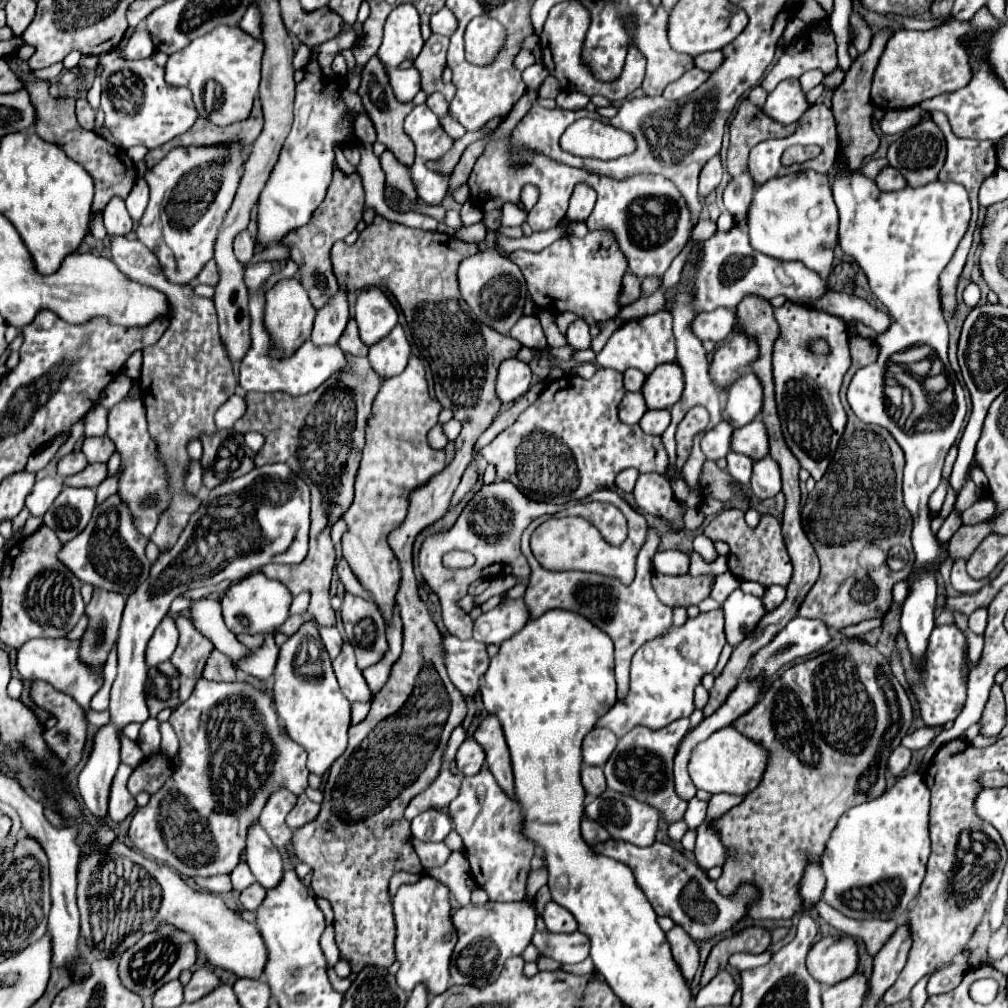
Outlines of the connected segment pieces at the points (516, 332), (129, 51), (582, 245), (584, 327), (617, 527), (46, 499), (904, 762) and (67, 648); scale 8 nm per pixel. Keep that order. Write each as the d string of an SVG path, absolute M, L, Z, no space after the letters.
M520 317L518 323L510 329L510 335L530 349L544 349L548 345L538 317Z
M142 21L136 31L132 33L130 41L128 41L128 47L122 51L122 57L126 59L144 59L144 57L150 57L154 53L154 43L152 43L152 37L146 29L146 23Z
M608 229L588 231L582 239L566 235L540 253L518 249L510 253L510 259L520 267L528 293L540 309L548 311L550 307L556 313L572 311L578 317L590 315L596 321L614 319L622 309L618 295L622 289L622 277L628 271L628 259L620 251L616 235Z
M576 319L574 323L570 323L568 327L568 343L574 347L574 349L588 349L590 347L590 325L584 321L584 319Z
M598 501L580 503L556 513L556 517L568 517L568 515L578 515L588 519L612 545L620 545L624 539L622 533L626 533L626 517L610 503L598 503Z
M44 477L38 479L30 491L30 495L26 497L26 507L30 511L30 515L34 517L42 517L50 505L54 503L54 499L60 495L62 491L62 481L56 477Z
M904 745L896 747L888 759L888 769L894 777L898 777L906 767L908 767L908 761L910 761L910 749L906 749Z
M32 639L30 643L24 643L22 647L18 647L16 651L16 671L20 673L22 679L26 681L34 681L34 679L42 679L46 683L50 683L52 687L56 687L58 691L66 691L70 693L78 705L86 711L88 721L96 727L102 727L109 722L109 711L92 711L90 709L90 699L94 697L94 693L102 687L102 675L94 673L90 667L86 667L84 663L78 661L76 657L78 653L78 641L66 641L66 639Z

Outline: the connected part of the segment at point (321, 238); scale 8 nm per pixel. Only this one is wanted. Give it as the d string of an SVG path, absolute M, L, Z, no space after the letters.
M334 167L332 183L328 187L326 199L312 213L310 223L304 227L292 229L280 241L280 245L290 247L290 259L298 265L300 283L308 291L310 301L316 309L320 309L326 303L326 299L330 299L330 295L334 295L334 291L338 289L338 283L336 283L336 277L332 271L330 249L338 239L350 235L356 229L356 223L362 219L362 207L364 207L364 189L362 189L360 175L358 173L344 175L338 167Z

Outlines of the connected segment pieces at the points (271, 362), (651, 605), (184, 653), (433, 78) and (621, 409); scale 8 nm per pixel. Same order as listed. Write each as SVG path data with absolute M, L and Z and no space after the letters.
M258 263L246 269L244 273L244 283L250 291L250 317L252 317L252 347L246 353L246 357L240 363L240 387L244 391L284 391L288 395L306 395L310 391L316 391L326 379L342 373L346 369L346 357L338 345L322 345L316 347L312 341L306 341L292 357L286 359L270 359L268 349L270 349L270 337L262 325L262 315L264 315L264 293L262 293L262 283L272 275L272 265L270 263Z
M548 517L534 519L522 535L522 553L532 567L532 577L528 581L528 589L524 595L524 601L530 609L530 617L540 617L548 609L568 609L576 611L590 621L594 621L598 627L602 627L614 641L616 647L616 683L618 683L618 701L628 695L630 689L630 659L632 655L648 641L662 637L672 627L672 609L666 607L654 593L650 579L652 579L652 557L658 551L660 537L654 529L650 529L650 535L638 553L636 561L636 579L630 587L622 587L622 583L616 583L616 579L604 579L602 575L584 573L584 571L548 571L533 556L530 547L532 533L546 521Z
M188 615L176 617L176 627L180 631L178 647L170 659L170 663L178 671L178 699L186 701L196 685L196 681L202 677L204 663L214 649L208 637L204 637L192 623Z
M432 35L424 43L420 55L414 59L414 67L420 71L422 91L426 95L432 95L434 91L438 91L450 101L454 95L452 91L454 87L452 83L442 81L442 71L446 67L446 49L448 49L448 37Z
M626 393L622 403L618 405L618 419L626 425L638 423L638 419L646 413L646 403L642 399L642 393Z

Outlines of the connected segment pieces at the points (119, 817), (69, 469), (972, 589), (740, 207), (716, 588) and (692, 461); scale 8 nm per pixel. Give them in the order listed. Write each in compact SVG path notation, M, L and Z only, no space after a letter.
M120 765L118 773L114 777L112 783L112 791L110 791L110 809L108 809L108 817L114 823L122 823L134 809L136 809L136 801L130 795L130 791L126 789L126 781L130 777L132 769L128 765Z
M72 451L68 455L64 455L60 461L58 461L58 475L64 479L68 475L74 475L78 471L82 471L84 467L88 465L86 457L82 451Z
M958 559L954 561L954 567L952 567L952 587L960 593L976 593L980 591L984 585L988 583L988 579L972 579L968 573L966 573L966 561L964 559Z
M744 171L738 177L732 177L724 189L724 205L734 215L734 221L740 229L746 229L746 207L750 205L750 195L754 193L754 179L750 171Z
M726 571L724 575L714 577L714 585L712 585L710 597L712 597L712 599L718 599L718 601L724 601L738 585L740 585L740 581L734 579L734 575L732 575L730 571Z
M700 435L694 437L694 445L692 445L692 451L690 451L690 457L686 459L684 463L684 469L682 469L682 475L688 483L694 483L694 487L700 487L698 483L698 475L702 471L702 463L704 463L704 455L700 451Z

